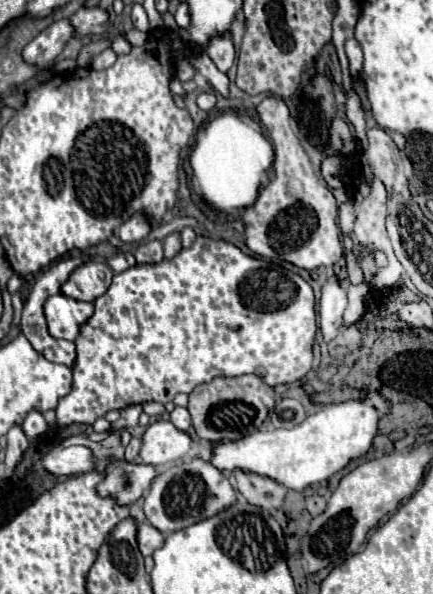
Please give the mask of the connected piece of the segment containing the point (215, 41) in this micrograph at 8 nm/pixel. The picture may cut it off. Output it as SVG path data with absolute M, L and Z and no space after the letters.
M226 33L222 37L212 37L212 43L206 49L206 53L220 71L227 73L236 58L235 48L232 47L232 35Z

